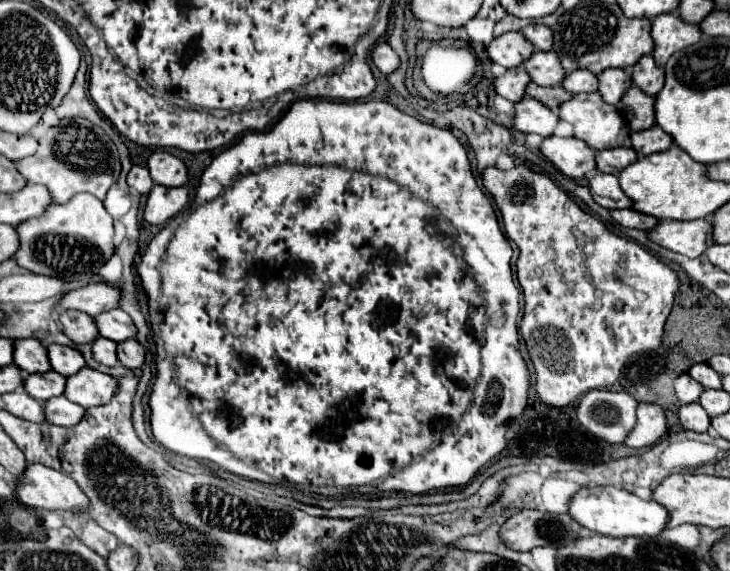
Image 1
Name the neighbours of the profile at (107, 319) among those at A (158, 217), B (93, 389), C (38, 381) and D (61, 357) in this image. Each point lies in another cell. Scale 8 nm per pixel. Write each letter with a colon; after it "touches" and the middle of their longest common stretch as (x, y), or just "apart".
A: apart
B: apart
C: apart
D: apart

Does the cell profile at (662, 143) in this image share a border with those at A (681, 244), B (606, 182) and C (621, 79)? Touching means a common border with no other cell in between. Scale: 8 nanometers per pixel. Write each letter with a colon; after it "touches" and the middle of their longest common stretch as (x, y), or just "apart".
A: apart
B: apart
C: apart

